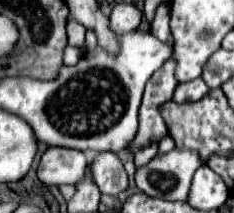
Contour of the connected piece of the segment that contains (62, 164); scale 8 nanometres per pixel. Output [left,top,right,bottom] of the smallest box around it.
[38,148,88,186]

